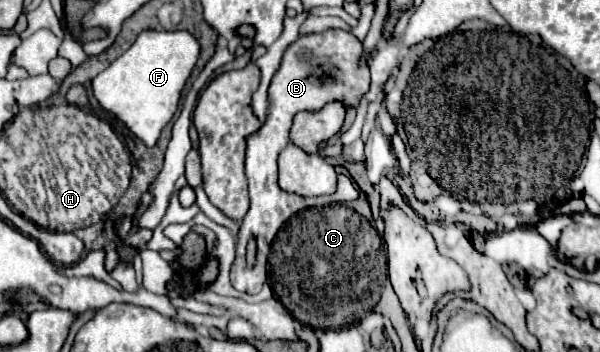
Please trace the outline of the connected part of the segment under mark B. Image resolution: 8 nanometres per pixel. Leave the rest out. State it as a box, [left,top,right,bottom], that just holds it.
[230,29,370,293]

